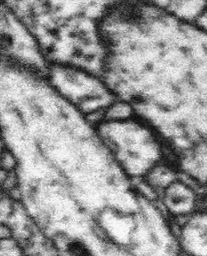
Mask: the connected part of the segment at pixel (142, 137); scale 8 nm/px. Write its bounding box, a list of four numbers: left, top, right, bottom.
[96,118,163,180]

